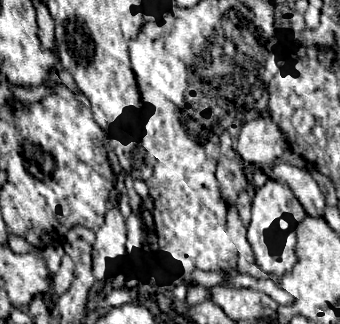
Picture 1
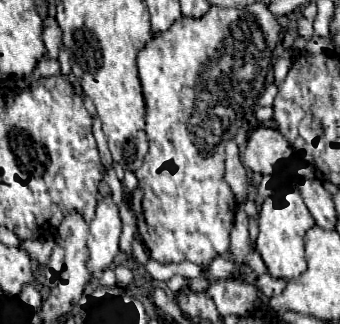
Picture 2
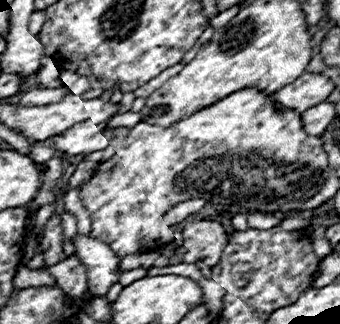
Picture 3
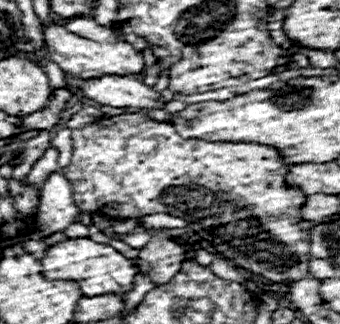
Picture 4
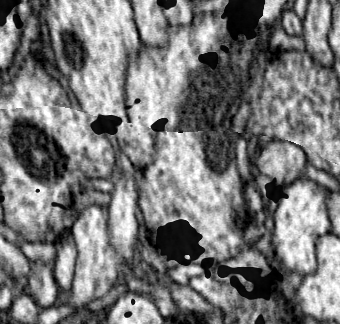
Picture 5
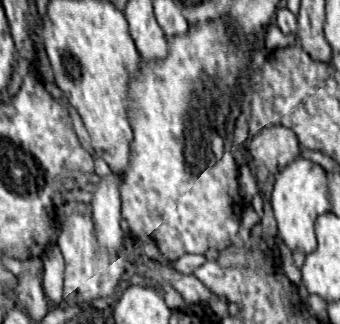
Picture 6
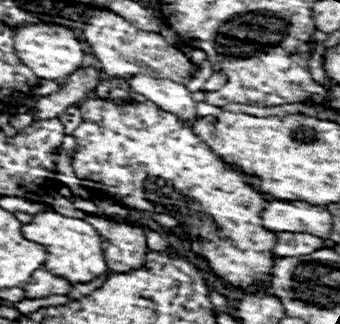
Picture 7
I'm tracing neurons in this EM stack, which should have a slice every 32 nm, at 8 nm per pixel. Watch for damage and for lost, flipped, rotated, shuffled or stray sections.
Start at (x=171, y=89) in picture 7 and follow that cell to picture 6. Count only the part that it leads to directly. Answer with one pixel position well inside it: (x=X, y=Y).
(x=106, y=206)

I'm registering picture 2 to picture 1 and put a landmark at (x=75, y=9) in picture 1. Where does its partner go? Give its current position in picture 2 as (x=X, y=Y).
(x=83, y=17)

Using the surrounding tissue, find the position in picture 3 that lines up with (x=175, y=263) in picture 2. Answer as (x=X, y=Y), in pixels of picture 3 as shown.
(x=85, y=211)

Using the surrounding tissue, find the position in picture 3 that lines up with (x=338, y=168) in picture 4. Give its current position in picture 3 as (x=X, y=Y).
(x=312, y=76)

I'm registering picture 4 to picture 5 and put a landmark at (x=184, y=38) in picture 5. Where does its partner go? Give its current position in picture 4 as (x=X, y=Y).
(x=285, y=209)

